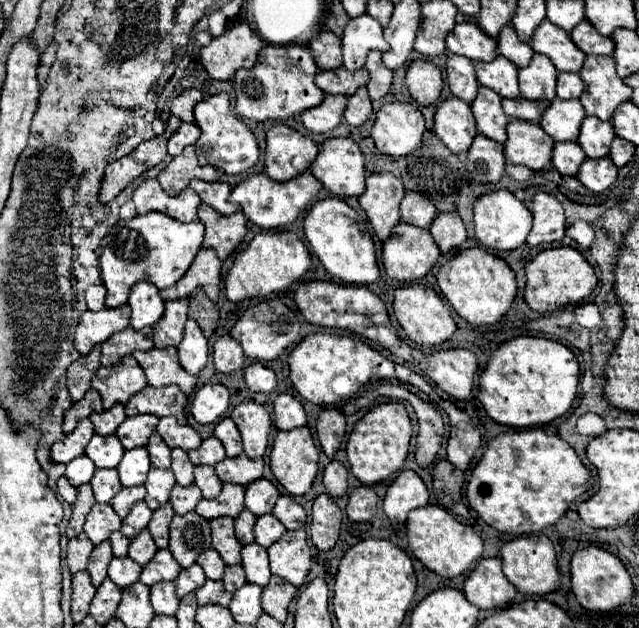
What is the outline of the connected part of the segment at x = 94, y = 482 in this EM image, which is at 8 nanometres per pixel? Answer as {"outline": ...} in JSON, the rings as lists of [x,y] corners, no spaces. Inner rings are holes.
{"outline":[[[96,469],[94,477],[90,479],[90,485],[94,489],[96,501],[100,503],[110,503],[110,499],[122,489],[116,469]]]}

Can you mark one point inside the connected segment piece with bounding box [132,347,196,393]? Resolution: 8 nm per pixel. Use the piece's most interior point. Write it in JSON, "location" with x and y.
{"location":[161,366]}

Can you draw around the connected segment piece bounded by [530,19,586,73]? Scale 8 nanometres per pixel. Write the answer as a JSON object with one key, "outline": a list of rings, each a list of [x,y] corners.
{"outline":[[[544,19],[540,23],[540,27],[534,31],[532,39],[530,39],[530,47],[536,53],[548,55],[550,61],[554,63],[554,67],[558,71],[570,71],[570,73],[578,73],[582,63],[584,63],[584,53],[572,43],[572,39],[568,37],[568,33],[560,27],[556,27],[554,23],[550,23],[548,19]]]}

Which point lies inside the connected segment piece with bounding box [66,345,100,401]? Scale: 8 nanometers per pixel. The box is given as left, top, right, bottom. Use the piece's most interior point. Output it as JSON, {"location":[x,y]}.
{"location":[78,375]}

